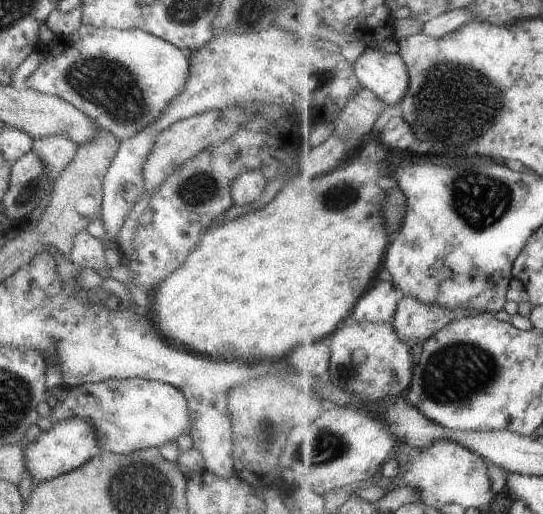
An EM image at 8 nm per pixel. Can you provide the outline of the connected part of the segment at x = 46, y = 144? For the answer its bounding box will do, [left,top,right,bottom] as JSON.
[31,134,78,186]

